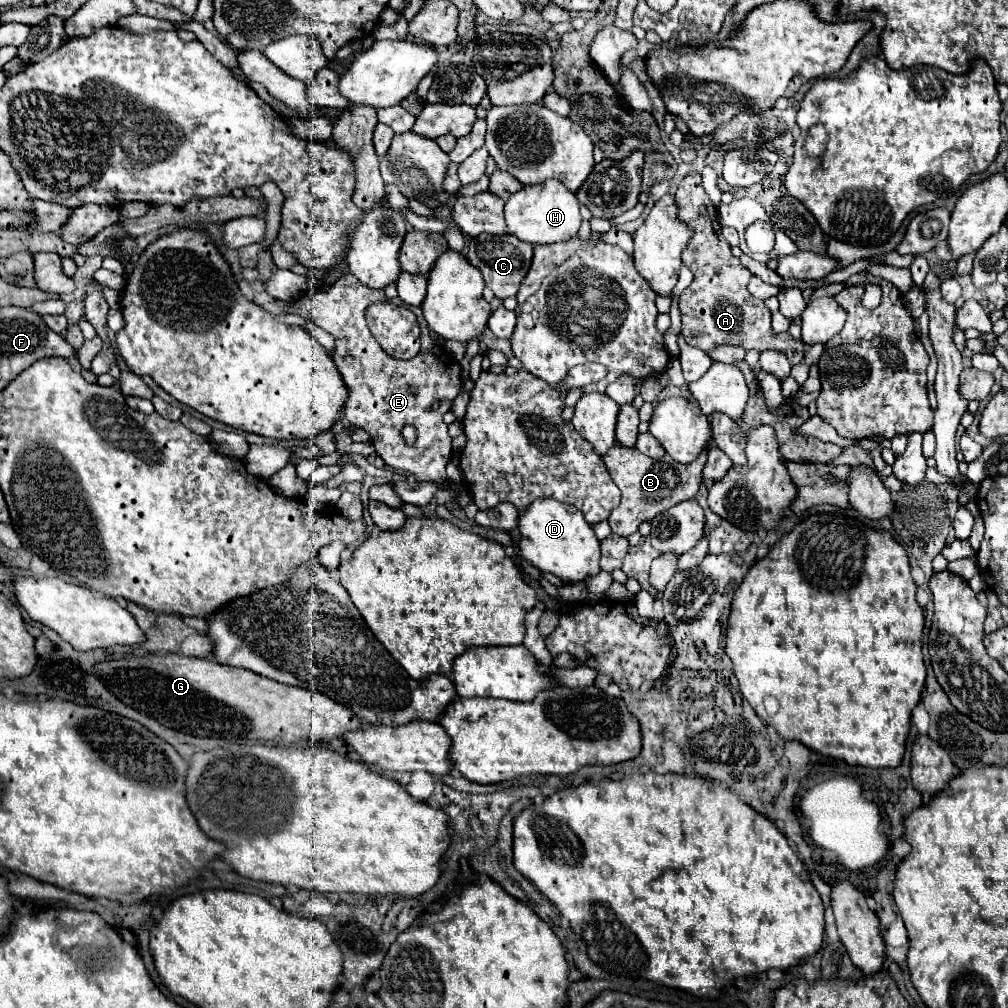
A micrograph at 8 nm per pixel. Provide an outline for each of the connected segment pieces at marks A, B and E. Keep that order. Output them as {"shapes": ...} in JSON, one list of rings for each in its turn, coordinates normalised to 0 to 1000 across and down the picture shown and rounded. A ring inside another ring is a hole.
{"shapes":[[[[691,171],[678,177],[674,188],[670,190],[670,198],[672,202],[680,202],[680,210],[676,210],[676,216],[689,230],[682,244],[682,252],[678,252],[678,262],[686,266],[688,280],[674,294],[674,310],[678,317],[676,333],[680,335],[680,339],[697,349],[703,349],[711,341],[729,341],[741,347],[749,345],[753,349],[773,347],[781,351],[787,363],[793,361],[799,349],[797,341],[791,339],[783,329],[779,331],[765,329],[765,313],[761,304],[757,302],[757,298],[747,296],[741,288],[745,270],[739,264],[735,264],[733,256],[725,252],[725,244],[719,240],[719,236],[713,236],[715,224],[713,228],[709,224],[711,210],[705,204],[703,194],[695,185],[695,175]]],[[[610,438],[608,444],[598,452],[608,478],[616,486],[616,500],[604,512],[604,522],[606,522],[608,530],[626,532],[628,528],[632,528],[636,518],[648,516],[652,510],[660,508],[662,504],[678,498],[678,496],[686,496],[695,482],[695,466],[701,458],[701,446],[703,446],[703,440],[701,440],[701,444],[697,444],[697,448],[691,452],[691,456],[678,462],[674,458],[668,458],[664,454],[664,450],[660,450],[658,454],[644,454],[644,452],[632,448],[630,444],[620,444],[614,438]]],[[[344,272],[344,274],[338,274],[324,290],[312,289],[311,292],[301,292],[289,304],[289,310],[291,312],[297,312],[309,319],[313,319],[316,325],[324,327],[326,331],[334,331],[334,335],[344,335],[342,341],[334,341],[332,343],[332,349],[328,351],[344,387],[346,387],[346,393],[342,397],[342,403],[340,403],[340,413],[344,417],[344,421],[348,423],[358,423],[366,429],[368,433],[368,440],[372,442],[372,448],[380,454],[380,458],[392,466],[400,466],[404,470],[410,470],[412,476],[416,478],[441,478],[443,476],[443,470],[441,470],[441,464],[445,460],[445,454],[447,454],[447,433],[443,429],[443,421],[439,419],[439,411],[443,407],[447,407],[447,401],[451,397],[451,393],[457,389],[457,363],[453,357],[445,355],[441,351],[439,345],[436,345],[430,337],[428,337],[428,331],[426,331],[426,323],[422,321],[422,315],[418,312],[418,306],[406,306],[414,317],[416,317],[416,325],[418,325],[418,349],[408,355],[408,357],[394,357],[394,355],[388,355],[386,351],[380,349],[380,345],[376,343],[376,339],[368,333],[368,327],[364,323],[364,317],[362,317],[362,310],[368,302],[372,300],[390,300],[390,302],[396,302],[398,298],[396,296],[390,296],[386,298],[382,294],[380,288],[370,288],[370,286],[364,286],[360,284],[352,274]],[[430,399],[436,399],[436,405],[428,405]],[[402,423],[410,423],[414,427],[414,437],[412,440],[404,440],[398,433],[398,427]]]]}

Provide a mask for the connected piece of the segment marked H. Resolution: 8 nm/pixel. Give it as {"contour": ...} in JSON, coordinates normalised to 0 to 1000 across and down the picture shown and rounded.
{"contour":[[[547,177],[539,183],[527,183],[519,185],[517,188],[509,190],[507,196],[501,200],[501,218],[505,232],[517,236],[525,242],[549,242],[549,240],[561,240],[568,234],[572,234],[576,212],[574,212],[574,200],[568,190],[564,190],[555,179]]]}

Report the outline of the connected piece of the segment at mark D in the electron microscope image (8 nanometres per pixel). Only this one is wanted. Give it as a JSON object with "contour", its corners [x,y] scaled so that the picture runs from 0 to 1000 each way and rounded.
{"contour":[[[545,494],[529,496],[529,500],[515,510],[515,532],[517,554],[537,567],[551,569],[559,577],[578,577],[580,571],[594,567],[594,536],[576,508],[566,500],[557,500]]]}

